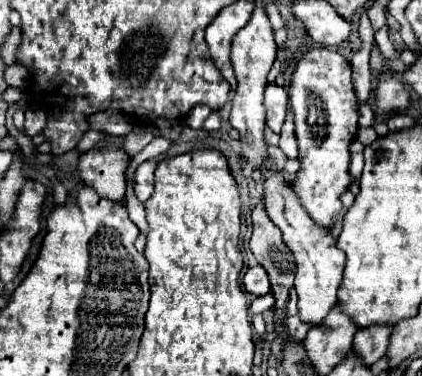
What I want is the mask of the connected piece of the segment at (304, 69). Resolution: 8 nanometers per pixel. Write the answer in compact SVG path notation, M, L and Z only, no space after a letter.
M313 46L297 60L289 84L289 106L295 114L295 136L299 140L301 170L291 184L311 218L331 228L341 210L339 196L351 184L349 146L357 134L357 96L351 82L351 64L339 50Z

